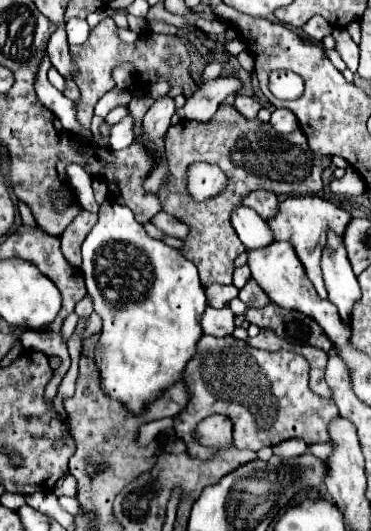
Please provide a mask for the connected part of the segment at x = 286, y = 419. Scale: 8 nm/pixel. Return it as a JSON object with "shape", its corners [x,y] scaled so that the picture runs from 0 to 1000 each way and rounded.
{"shape":[[[544,633],[528,667],[496,697],[512,757],[507,768],[474,783],[469,810],[528,863],[555,863],[555,844],[534,836],[523,810],[571,780],[615,783],[631,798],[631,840],[679,851],[695,851],[706,840],[744,840],[782,825],[814,825],[825,836],[884,832],[884,802],[911,787],[911,768],[900,753],[873,753],[830,731],[830,697],[825,674],[798,663],[685,659],[631,633]]]}

